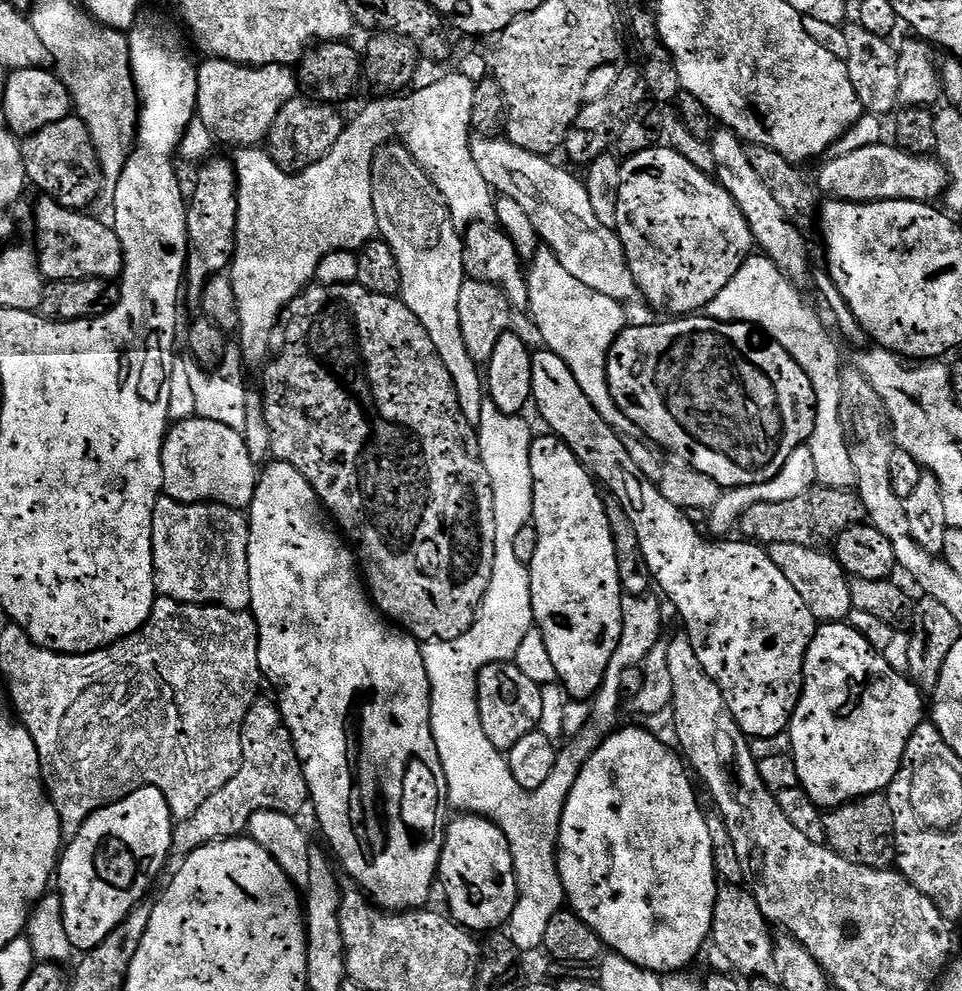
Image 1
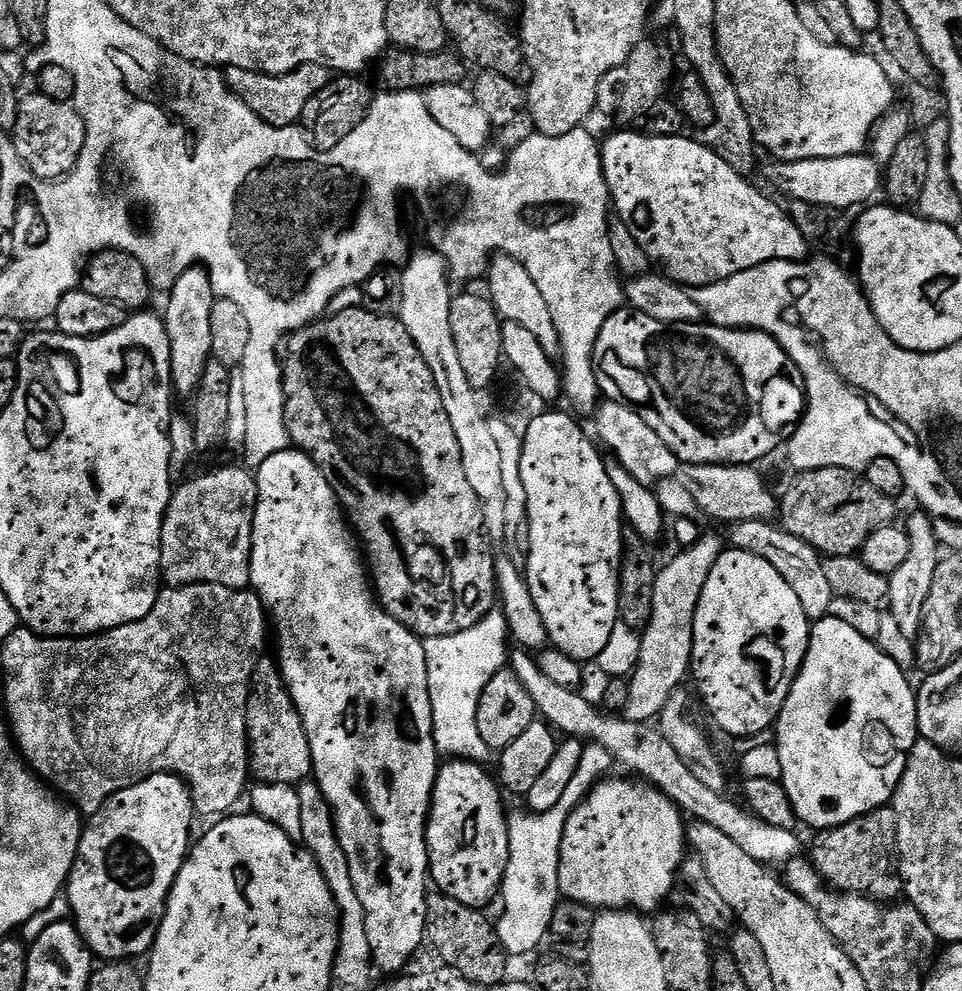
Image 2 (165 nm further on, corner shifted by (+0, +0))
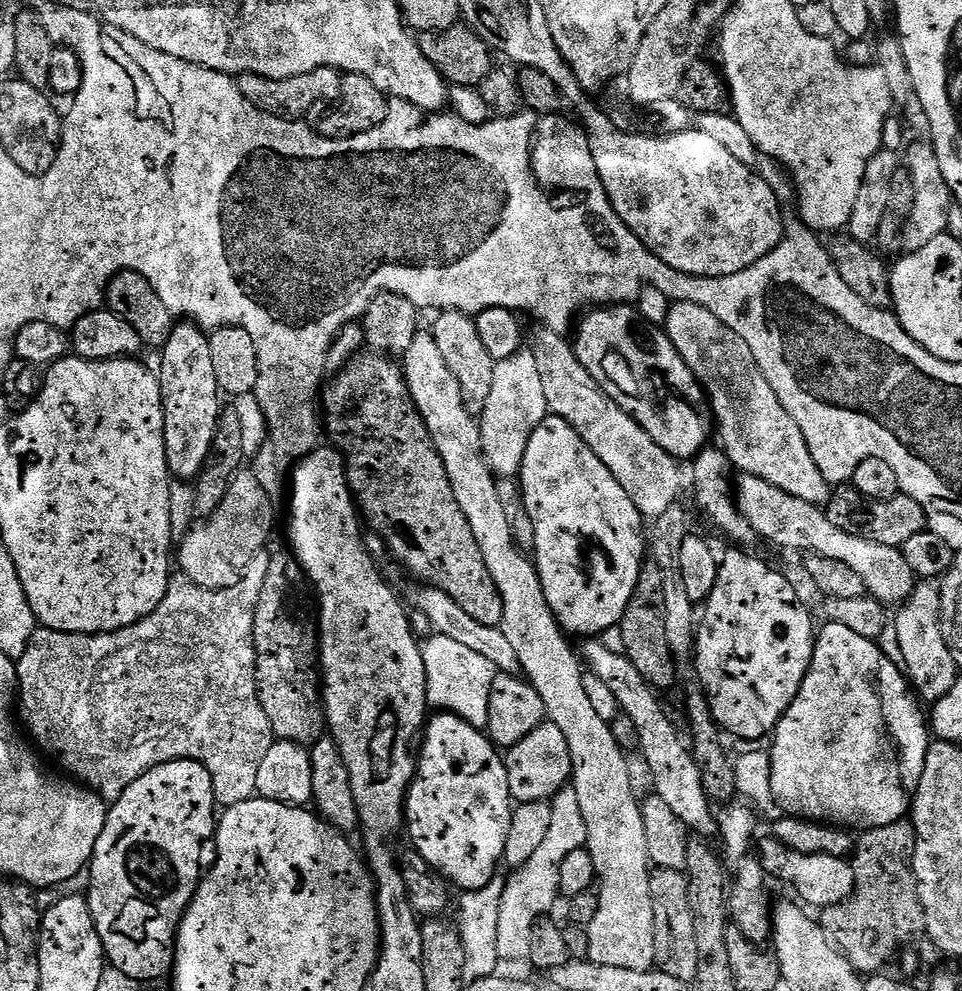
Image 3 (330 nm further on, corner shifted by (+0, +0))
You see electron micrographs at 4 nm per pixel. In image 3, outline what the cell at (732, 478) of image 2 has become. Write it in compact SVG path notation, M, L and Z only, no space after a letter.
M741 475L739 479L734 484L736 507L740 509L746 522L750 522L757 537L761 536L780 548L789 548L792 552L800 552L799 554L813 552L822 554L822 558L846 562L846 566L850 566L850 570L854 570L854 574L862 578L865 593L885 606L903 604L916 587L918 577L910 570L900 548L891 548L850 534L847 528L834 526L821 505L804 502L802 498L796 498L794 494L788 494L786 490L780 490L778 486L762 478Z

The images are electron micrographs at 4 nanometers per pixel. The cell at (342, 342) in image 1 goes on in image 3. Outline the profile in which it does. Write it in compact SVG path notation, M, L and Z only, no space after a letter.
M364 350L364 353L362 353L361 356L354 357L353 360L350 361L349 364L346 365L345 368L342 369L332 381L330 380L331 379L329 379L322 388L322 428L323 431L324 428L326 431L328 431L328 436L330 439L332 439L329 441L331 441L334 447L344 455L344 469L348 471L348 486L352 489L352 495L358 505L359 511L362 513L363 519L366 521L367 527L368 524L370 527L372 527L371 531L375 533L375 535L379 536L381 540L383 540L384 547L390 553L390 556L392 552L393 558L396 559L397 562L400 563L401 566L404 567L414 579L416 579L416 582L430 588L440 588L443 592L448 592L450 594L450 598L454 598L458 602L458 606L462 606L462 610L466 610L466 614L470 614L470 618L474 618L474 622L482 622L482 626L494 626L495 628L498 628L502 622L502 594L498 594L498 586L494 586L494 578L490 578L490 570L486 570L486 562L482 562L482 550L478 550L478 542L474 542L474 530L470 530L470 522L466 522L466 514L462 512L458 504L458 498L454 496L452 483L446 474L446 466L442 462L442 458L440 457L434 442L430 438L430 430L426 426L426 422L423 420L423 418L421 418L420 411L418 411L415 402L412 400L412 395L408 389L408 383L404 380L403 367L401 367L401 365L397 363L395 359L389 358L387 355L377 354L371 350Z

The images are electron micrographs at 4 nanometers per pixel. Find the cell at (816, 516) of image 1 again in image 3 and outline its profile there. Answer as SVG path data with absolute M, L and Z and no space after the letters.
M840 486L831 493L826 511L834 526L847 528L850 534L891 548L900 548L907 539L914 538L914 534L925 531L926 528L924 507L914 502L914 498L903 494L889 500L868 500L857 488Z

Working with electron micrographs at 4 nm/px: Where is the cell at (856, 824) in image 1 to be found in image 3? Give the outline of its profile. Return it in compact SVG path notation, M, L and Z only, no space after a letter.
M905 818L890 826L861 831L859 836L850 852L856 888L841 904L823 909L818 923L856 972L876 974L887 969L888 959L901 951L900 944L924 932L924 911L912 873L916 827Z

